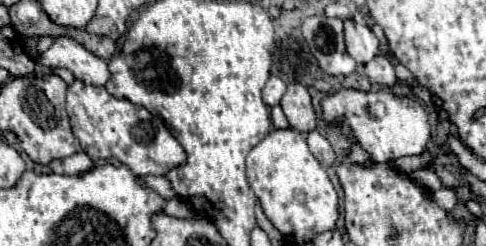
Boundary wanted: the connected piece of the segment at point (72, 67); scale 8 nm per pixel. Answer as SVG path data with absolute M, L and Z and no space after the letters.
M57 37L53 39L53 45L39 55L37 63L43 67L65 67L69 69L77 79L93 85L105 85L109 79L107 61L87 51L81 43L77 43L71 37Z

